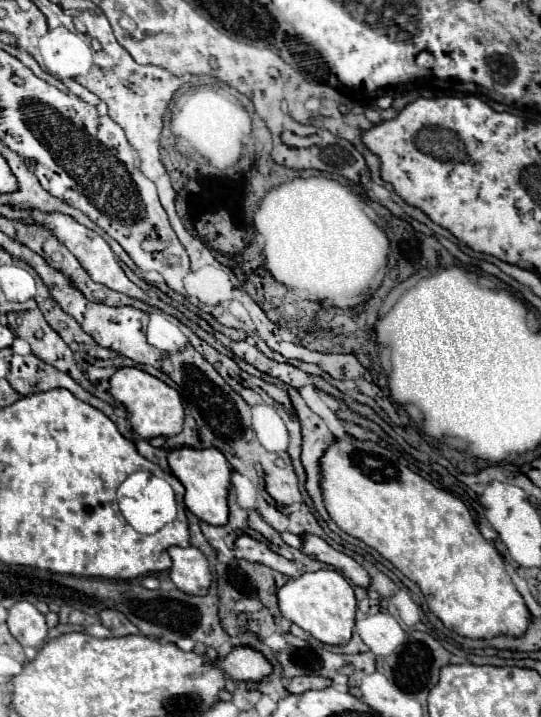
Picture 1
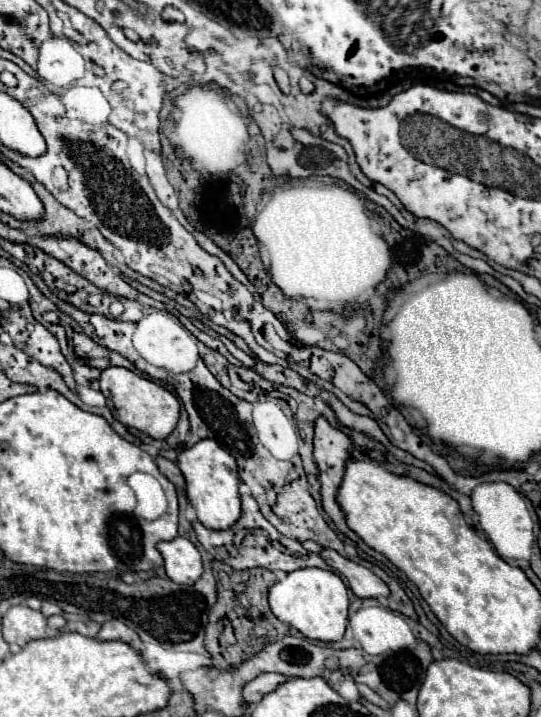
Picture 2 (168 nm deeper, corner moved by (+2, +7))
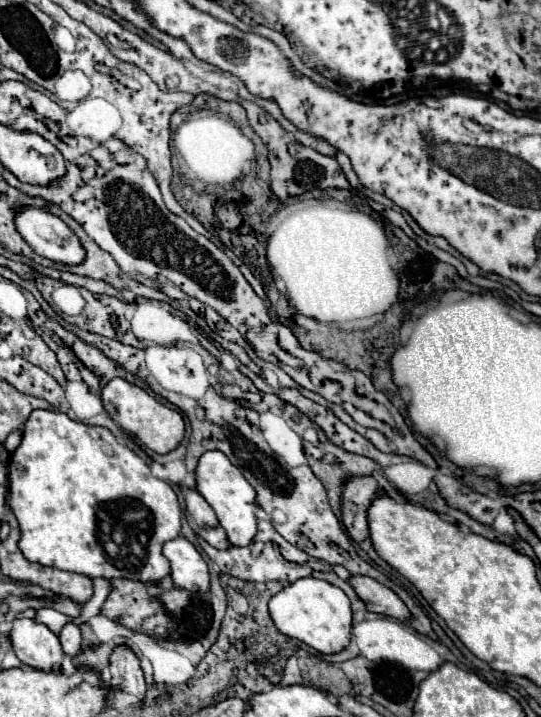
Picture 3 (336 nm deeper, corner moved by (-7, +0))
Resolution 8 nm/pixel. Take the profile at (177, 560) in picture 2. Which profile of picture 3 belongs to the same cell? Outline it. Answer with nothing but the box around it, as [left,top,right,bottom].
[163,537,209,593]

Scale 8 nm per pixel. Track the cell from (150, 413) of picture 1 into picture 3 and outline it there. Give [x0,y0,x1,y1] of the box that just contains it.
[101,379,185,453]

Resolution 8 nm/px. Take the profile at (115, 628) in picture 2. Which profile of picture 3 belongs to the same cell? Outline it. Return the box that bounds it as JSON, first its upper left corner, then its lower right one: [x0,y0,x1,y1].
[109,645,145,697]

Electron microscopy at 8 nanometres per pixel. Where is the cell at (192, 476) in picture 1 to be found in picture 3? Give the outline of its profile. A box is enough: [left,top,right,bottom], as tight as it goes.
[197,451,257,545]

